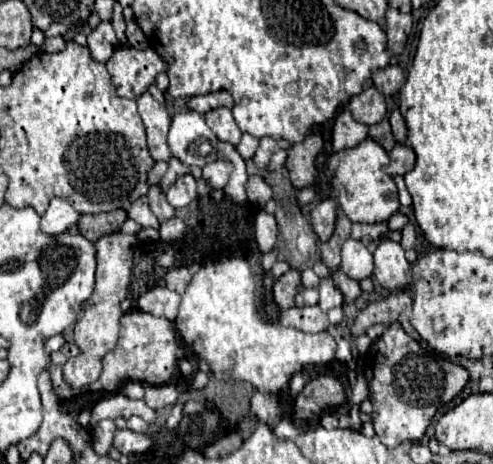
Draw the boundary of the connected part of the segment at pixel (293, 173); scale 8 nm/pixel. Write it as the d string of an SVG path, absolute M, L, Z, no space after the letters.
M309 134L303 142L293 144L287 150L285 168L289 172L289 180L295 188L307 188L315 182L315 156L323 148L323 138L317 134Z

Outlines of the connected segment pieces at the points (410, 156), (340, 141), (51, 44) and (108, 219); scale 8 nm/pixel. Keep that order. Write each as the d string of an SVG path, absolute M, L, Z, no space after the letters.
M395 144L395 148L389 152L391 164L385 168L391 176L407 174L415 166L415 152L407 144Z
M343 110L333 124L333 150L345 150L357 146L361 140L367 138L367 126L353 120L349 110Z
M55 36L55 38L47 38L43 44L41 44L41 50L43 52L59 52L63 50L67 44L67 40L63 36Z
M117 208L113 212L101 212L101 214L85 214L79 218L79 232L91 240L97 242L105 234L119 232L121 224L127 220L125 210Z

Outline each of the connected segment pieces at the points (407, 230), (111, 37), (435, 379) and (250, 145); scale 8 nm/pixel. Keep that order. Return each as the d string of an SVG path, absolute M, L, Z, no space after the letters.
M413 222L405 224L405 228L401 230L401 246L403 246L405 250L413 248L413 246L415 246L415 238L417 238L417 228L415 228L415 224L413 224Z
M101 22L93 32L89 32L87 42L89 42L91 56L97 62L107 62L111 58L113 50L119 46L119 40L115 36L111 22Z
M397 322L391 324L369 348L365 376L367 376L367 384L369 384L369 392L371 392L369 400L373 404L371 420L375 426L375 434L381 438L381 442L387 448L395 448L401 442L419 440L425 434L425 430L427 430L431 418L435 416L435 412L439 410L439 406L445 402L451 402L463 390L463 386L469 382L469 372L463 366L453 364L443 358L443 368L441 368L441 364L435 360L435 354L421 348L419 342L413 340L411 336L407 336L405 330L401 328L401 324L397 324Z
M243 134L241 142L237 144L237 150L241 152L241 156L243 156L245 160L249 160L249 158L255 154L257 146L259 146L259 140L257 140L255 136L251 136L251 134Z

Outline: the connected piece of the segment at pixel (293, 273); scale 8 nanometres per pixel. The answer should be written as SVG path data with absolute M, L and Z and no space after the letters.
M289 270L281 280L275 282L273 286L273 296L279 308L291 308L295 304L295 294L301 290L301 272L299 270Z

